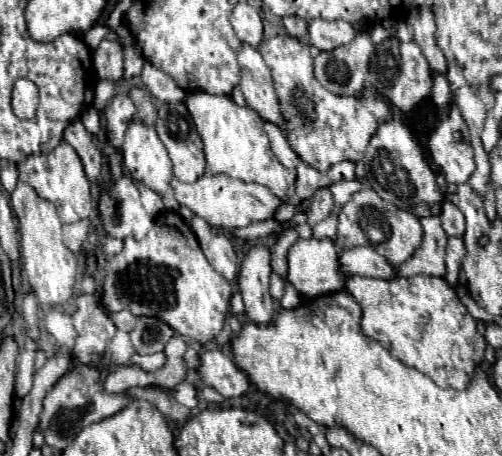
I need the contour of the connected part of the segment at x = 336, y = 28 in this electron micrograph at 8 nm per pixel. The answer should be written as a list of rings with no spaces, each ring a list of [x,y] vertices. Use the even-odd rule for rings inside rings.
[[[315,18],[309,22],[309,42],[319,50],[333,50],[337,46],[345,46],[355,38],[355,28],[345,20],[327,22],[321,18]]]

